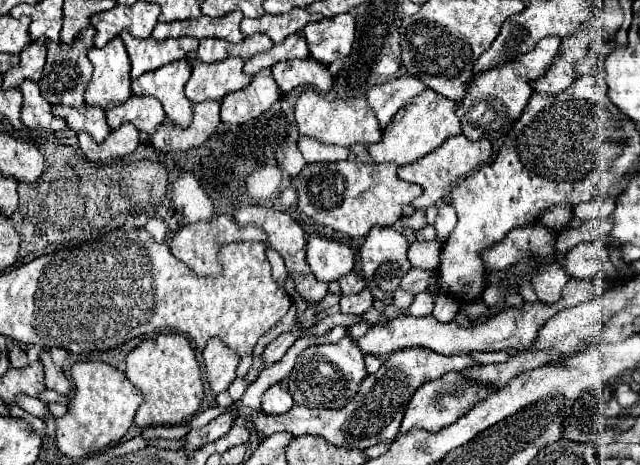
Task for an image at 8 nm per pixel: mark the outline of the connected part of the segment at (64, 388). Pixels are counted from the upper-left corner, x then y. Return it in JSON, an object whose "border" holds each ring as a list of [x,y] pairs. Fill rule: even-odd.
{"border":[[[43,350],[41,356],[39,356],[39,360],[41,360],[43,368],[45,368],[45,386],[47,386],[49,390],[55,390],[55,392],[59,392],[59,394],[69,396],[69,394],[71,394],[71,382],[69,382],[69,378],[65,376],[65,372],[63,372],[59,366],[53,364],[51,354],[49,354],[47,350]]]}

